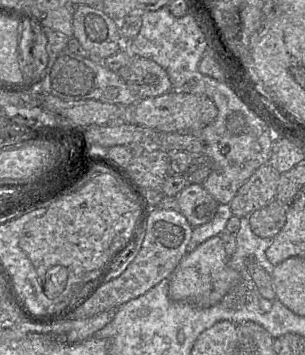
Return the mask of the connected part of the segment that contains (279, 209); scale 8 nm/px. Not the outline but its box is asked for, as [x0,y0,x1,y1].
[248,199,287,238]

